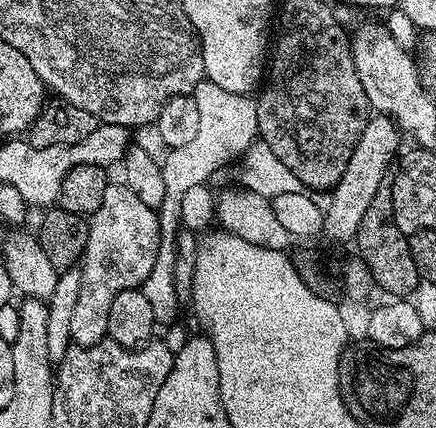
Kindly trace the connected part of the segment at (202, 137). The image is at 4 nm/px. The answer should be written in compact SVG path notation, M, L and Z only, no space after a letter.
M210 80L198 82L194 90L198 105L199 130L194 141L188 146L169 148L162 157L161 171L165 184L165 198L158 208L160 218L160 246L153 270L146 276L142 292L154 311L157 326L172 325L182 309L182 302L175 293L174 267L176 235L182 228L182 198L190 187L198 184L208 185L214 171L226 168L237 162L241 156L258 140L258 111L256 101L247 93L235 93L218 87Z

